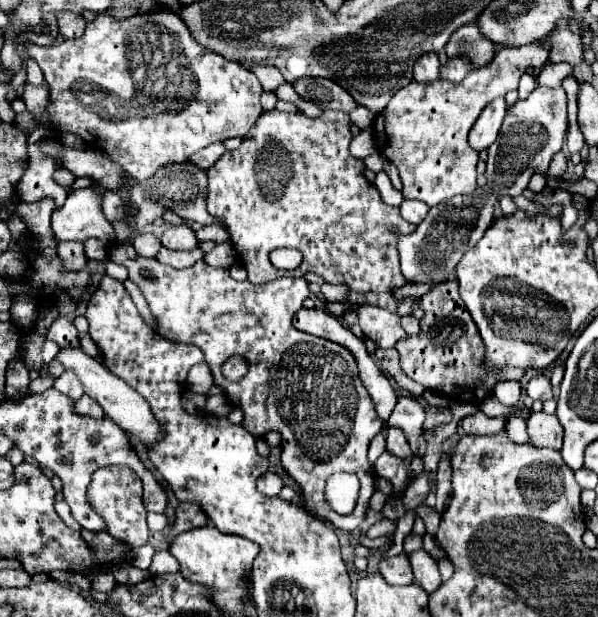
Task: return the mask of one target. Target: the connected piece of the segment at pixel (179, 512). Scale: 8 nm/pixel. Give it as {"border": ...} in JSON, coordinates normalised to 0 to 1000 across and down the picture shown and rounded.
{"border":[[[304,812],[294,825],[294,848],[278,867],[278,880],[288,880],[288,874],[308,861],[341,854],[348,848],[348,835],[338,828],[338,822],[328,812]]]}

